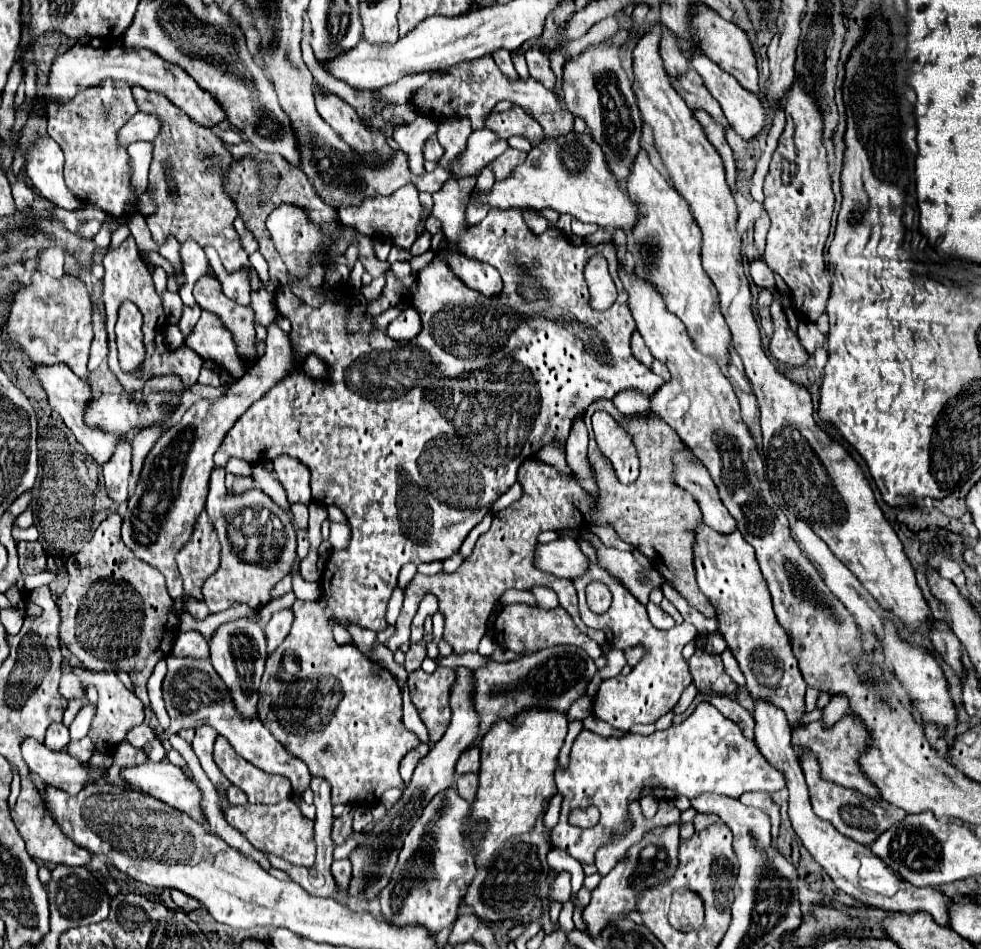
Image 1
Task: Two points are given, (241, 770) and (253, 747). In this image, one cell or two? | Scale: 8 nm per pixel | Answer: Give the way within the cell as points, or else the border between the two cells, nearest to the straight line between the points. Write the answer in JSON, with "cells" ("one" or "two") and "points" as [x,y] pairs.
{"cells":"two","points":[[218,734],[226,737],[232,748],[249,763],[255,765],[255,767],[266,771],[268,774],[285,776],[292,783],[296,794]]}

